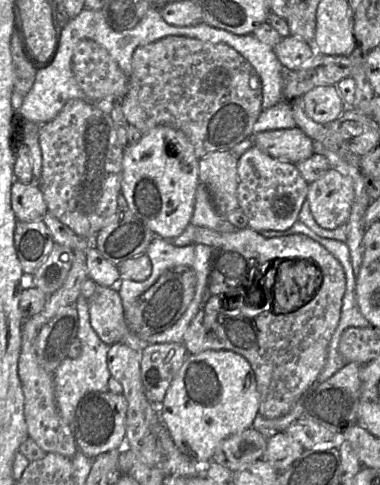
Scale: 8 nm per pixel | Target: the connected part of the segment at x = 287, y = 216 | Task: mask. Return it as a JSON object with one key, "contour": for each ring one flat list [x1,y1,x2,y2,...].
{"contour":[[252,145,239,157,237,164,239,207,248,219,248,227,262,230,285,231,297,220,308,193,308,183,296,164,271,157]]}

